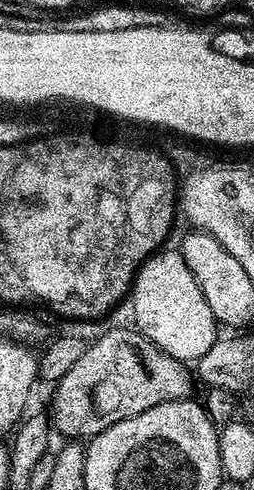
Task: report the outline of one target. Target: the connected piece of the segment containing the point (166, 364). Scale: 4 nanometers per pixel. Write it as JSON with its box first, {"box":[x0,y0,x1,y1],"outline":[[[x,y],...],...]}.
{"box":[50,328,194,438],"outline":[[[112,328],[93,344],[91,341],[82,358],[55,385],[50,424],[68,436],[64,438],[91,438],[114,422],[134,418],[162,402],[186,400],[193,395],[194,376],[189,365],[151,344],[139,330],[129,328]]]}

